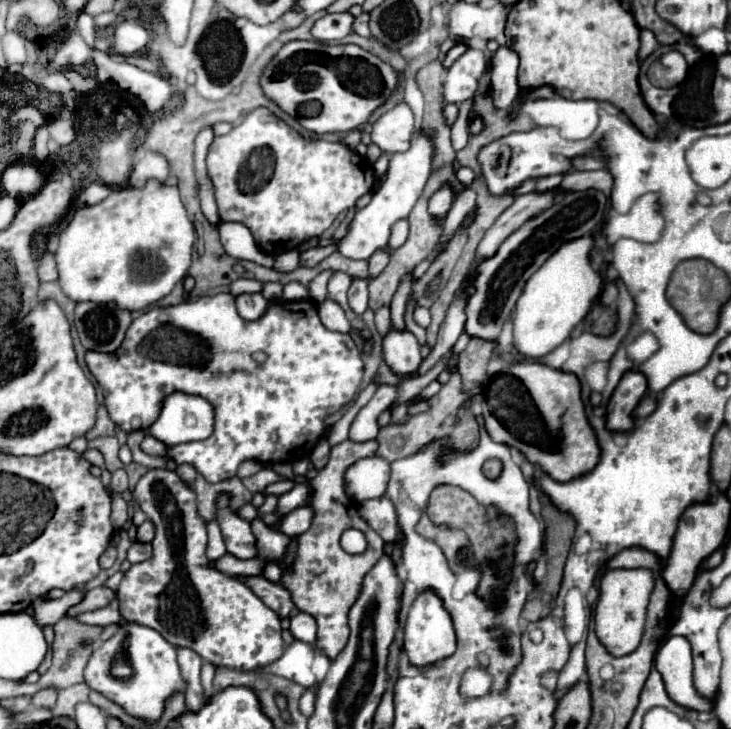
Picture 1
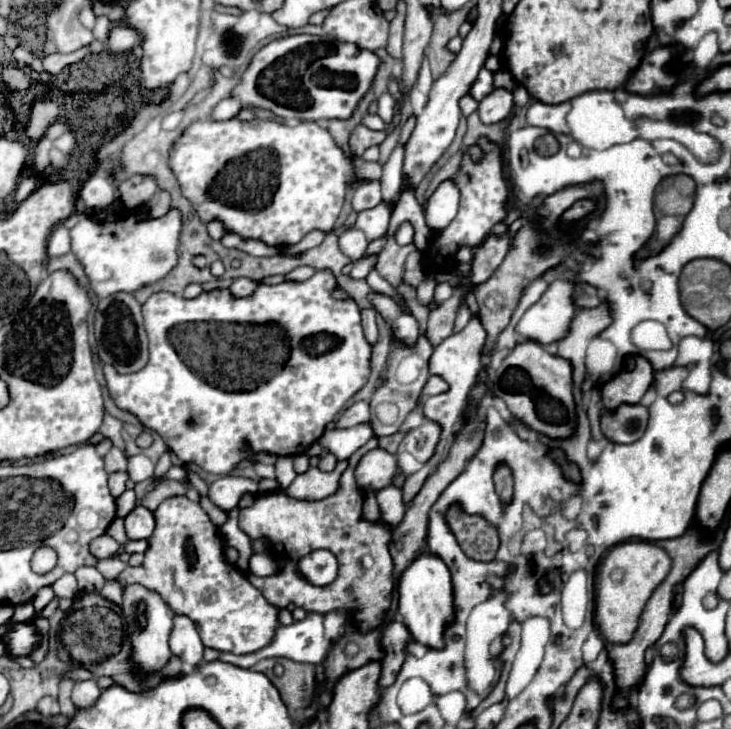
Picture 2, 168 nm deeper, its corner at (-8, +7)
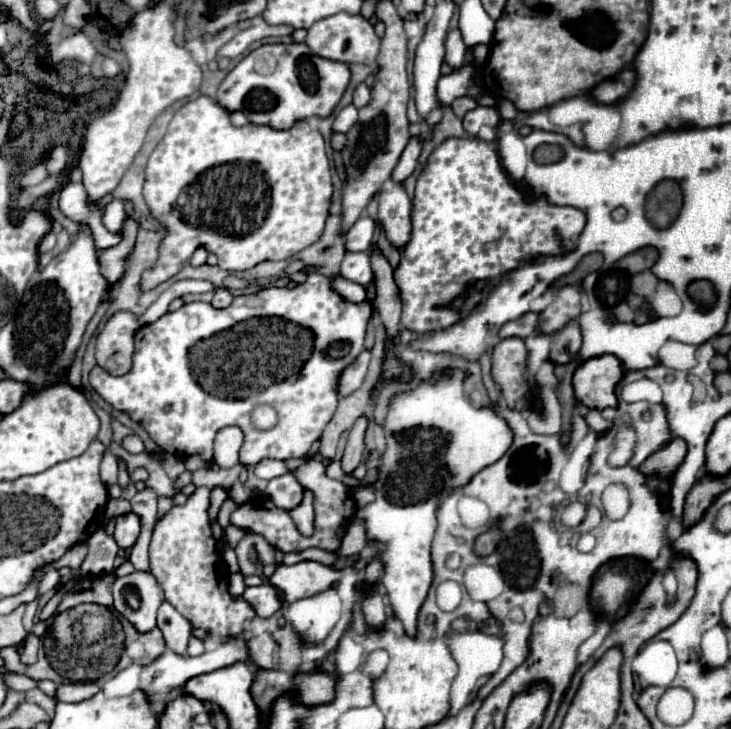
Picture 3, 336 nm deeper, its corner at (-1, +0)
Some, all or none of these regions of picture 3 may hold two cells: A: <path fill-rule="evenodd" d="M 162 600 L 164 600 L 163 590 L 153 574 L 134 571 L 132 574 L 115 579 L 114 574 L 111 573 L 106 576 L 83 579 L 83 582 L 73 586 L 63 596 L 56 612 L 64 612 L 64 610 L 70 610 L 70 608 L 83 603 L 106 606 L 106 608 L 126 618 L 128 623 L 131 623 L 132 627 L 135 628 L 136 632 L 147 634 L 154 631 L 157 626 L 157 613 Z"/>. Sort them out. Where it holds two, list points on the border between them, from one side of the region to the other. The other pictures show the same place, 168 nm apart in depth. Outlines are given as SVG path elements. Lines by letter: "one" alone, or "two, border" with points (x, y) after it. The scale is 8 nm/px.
A: two, border (115, 579), (110, 586), (114, 610)

